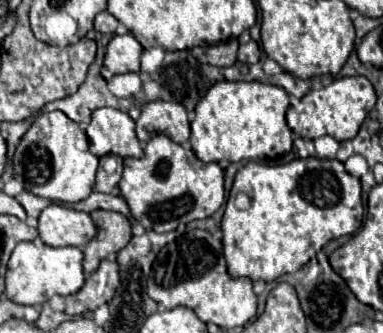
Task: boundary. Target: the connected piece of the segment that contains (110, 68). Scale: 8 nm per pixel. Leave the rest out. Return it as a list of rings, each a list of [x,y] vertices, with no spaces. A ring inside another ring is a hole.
[[[117,34],[111,38],[103,62],[103,76],[109,80],[113,74],[139,72],[139,58],[143,46],[135,40],[133,34]]]

